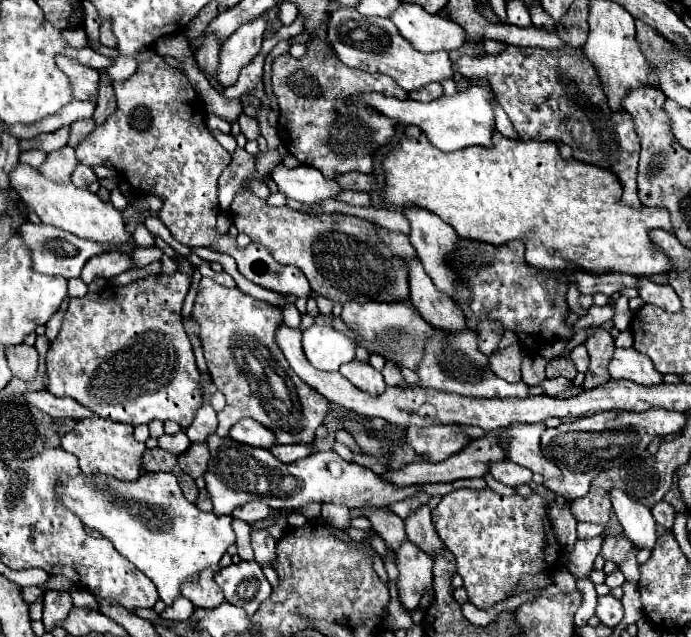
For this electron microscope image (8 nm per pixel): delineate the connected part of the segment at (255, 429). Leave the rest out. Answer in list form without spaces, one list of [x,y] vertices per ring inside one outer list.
[[[244,418],[238,424],[234,424],[230,428],[228,436],[232,440],[236,440],[240,444],[248,444],[248,446],[258,446],[258,448],[272,446],[272,432],[268,432],[268,428],[264,428],[260,422],[252,420],[252,418]]]

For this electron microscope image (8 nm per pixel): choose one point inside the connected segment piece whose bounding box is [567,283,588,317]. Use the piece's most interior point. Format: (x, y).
(573, 293)

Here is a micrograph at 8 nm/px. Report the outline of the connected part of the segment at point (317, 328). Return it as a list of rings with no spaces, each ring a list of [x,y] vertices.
[[[314,324],[304,330],[302,348],[314,368],[328,372],[356,358],[356,342],[330,324]]]

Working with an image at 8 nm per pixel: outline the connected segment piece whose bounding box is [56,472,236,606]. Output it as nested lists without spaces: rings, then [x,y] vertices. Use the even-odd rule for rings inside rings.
[[[166,472],[144,474],[134,482],[80,474],[72,480],[62,480],[56,490],[70,512],[108,538],[124,558],[154,582],[166,606],[172,606],[180,596],[182,582],[198,582],[200,572],[206,568],[220,572],[220,558],[236,538],[232,516],[202,512],[184,498],[176,476]]]

